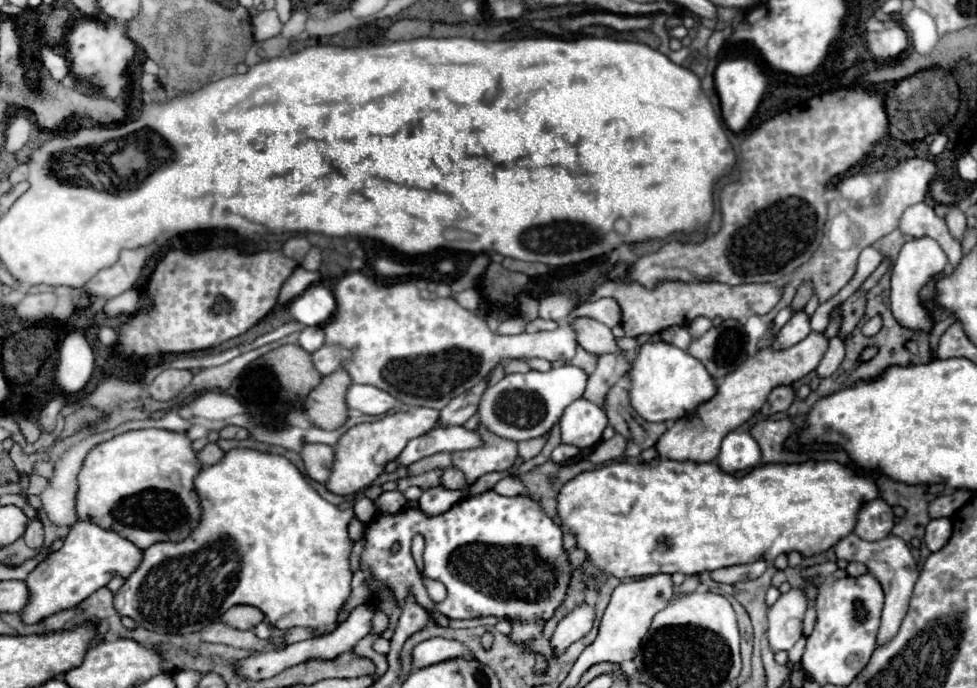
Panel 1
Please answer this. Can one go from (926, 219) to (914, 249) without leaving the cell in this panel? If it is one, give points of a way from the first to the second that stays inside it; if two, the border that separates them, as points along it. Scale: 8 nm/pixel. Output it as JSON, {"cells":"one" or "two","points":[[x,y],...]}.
{"cells":"two","points":[[907,238],[913,239],[928,236],[933,238],[933,240],[936,240],[941,245],[943,252],[945,252],[945,254],[947,255],[948,266]]}

